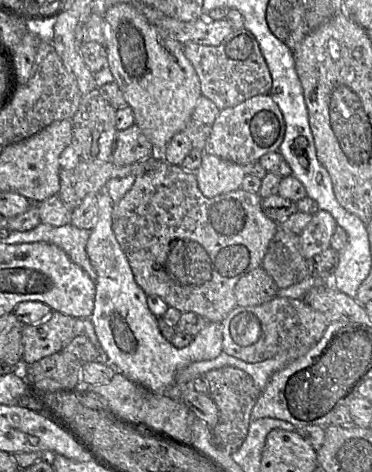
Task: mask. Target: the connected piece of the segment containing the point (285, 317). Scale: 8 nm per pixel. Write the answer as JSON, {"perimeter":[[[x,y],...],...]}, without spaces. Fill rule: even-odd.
{"perimeter":[[[276,296],[257,306],[236,306],[221,321],[222,352],[248,363],[268,360],[294,346],[314,346],[323,336],[329,321],[304,299]]]}

